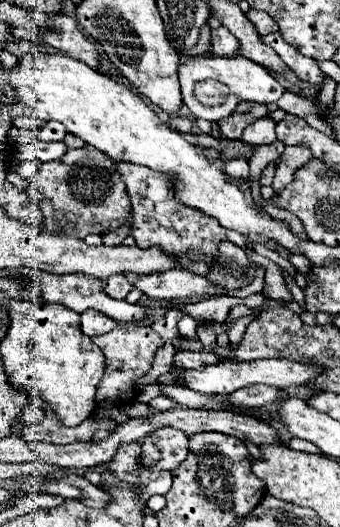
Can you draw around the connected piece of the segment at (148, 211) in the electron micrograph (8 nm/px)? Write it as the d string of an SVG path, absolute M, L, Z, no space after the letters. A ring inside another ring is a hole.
M118 163L118 165L120 165L118 171L126 183L126 191L132 203L134 219L132 219L130 233L136 239L138 247L160 245L164 251L168 249L170 253L182 259L188 249L210 253L210 255L218 253L218 243L222 241L222 233L224 233L218 221L214 221L212 217L206 217L198 209L178 203L174 199L170 179L166 179L162 173L156 173L152 169L146 169L142 165L132 165L132 163Z

